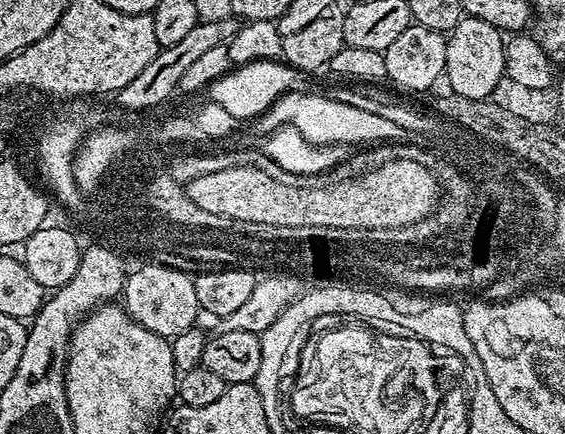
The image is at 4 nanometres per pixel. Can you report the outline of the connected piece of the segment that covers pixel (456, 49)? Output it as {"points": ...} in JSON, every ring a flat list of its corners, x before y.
{"points":[[462,17,447,37,447,63,444,80,449,81,448,88,467,99,483,100,492,98,497,84,505,77,505,42,500,29,483,23,483,19]]}

